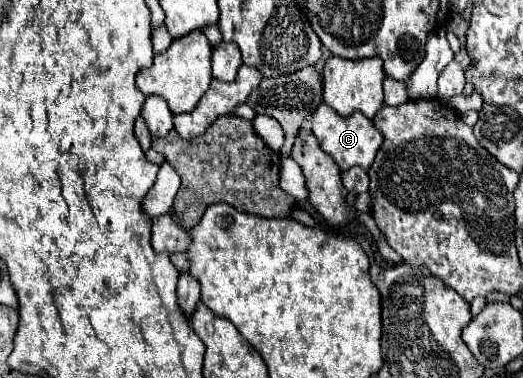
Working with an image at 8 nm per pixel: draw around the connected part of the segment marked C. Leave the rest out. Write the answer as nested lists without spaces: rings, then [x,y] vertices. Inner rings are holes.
[[[321,103],[313,113],[313,135],[317,137],[321,149],[333,157],[333,161],[339,165],[341,171],[347,171],[349,167],[355,167],[355,165],[369,169],[377,149],[381,147],[381,133],[377,131],[377,127],[373,127],[371,119],[367,119],[359,111],[351,113],[349,117],[341,117],[327,103]]]

